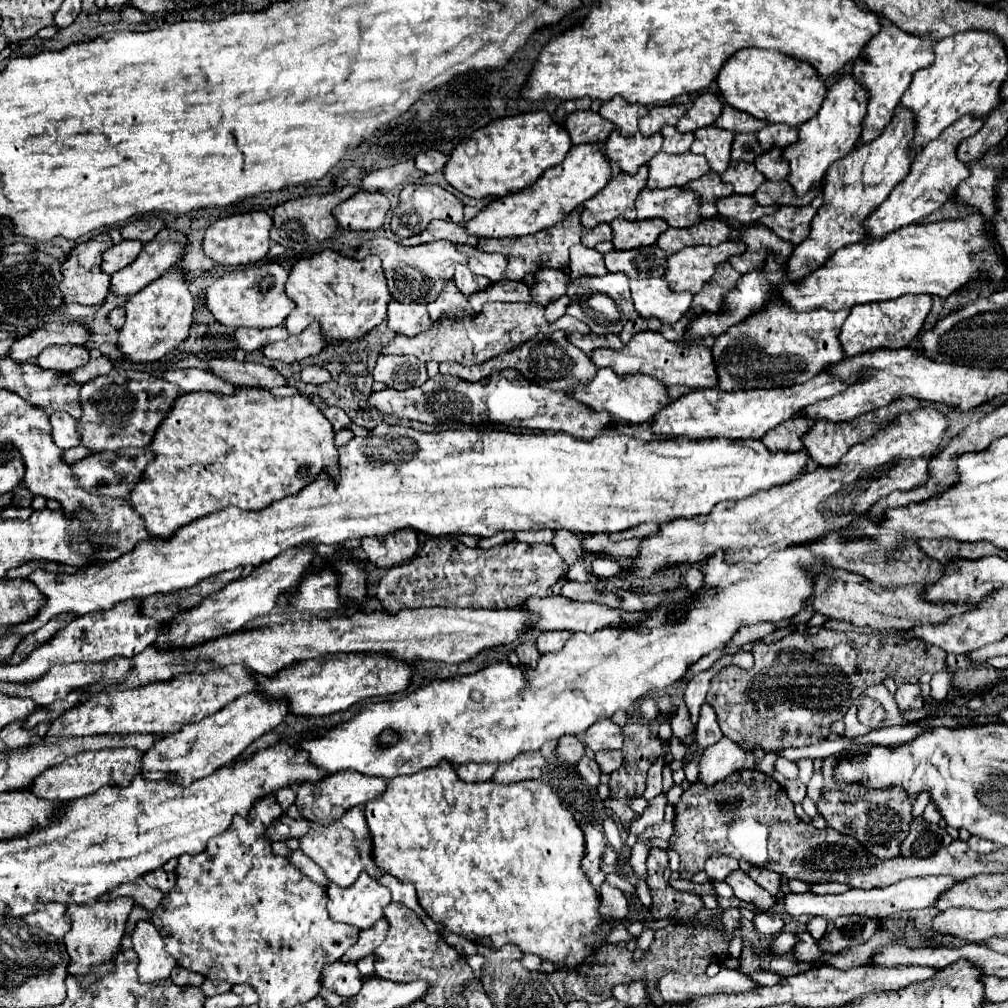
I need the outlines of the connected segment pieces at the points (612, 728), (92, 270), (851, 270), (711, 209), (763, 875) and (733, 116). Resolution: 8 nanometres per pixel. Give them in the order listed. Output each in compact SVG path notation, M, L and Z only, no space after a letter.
M602 719L594 723L586 733L584 733L584 745L590 747L594 753L598 751L612 751L622 747L622 729L614 725L610 719Z
M106 233L94 235L92 239L76 245L66 261L60 265L62 271L62 281L60 281L60 291L64 295L64 303L78 303L78 305L100 305L110 289L110 277L102 271L102 253L112 245L112 239Z
M972 213L964 219L954 221L908 225L884 235L884 239L866 239L860 243L846 245L838 249L820 269L796 281L790 281L786 277L786 267L776 261L774 253L768 253L760 269L744 273L736 287L724 295L724 307L720 311L706 311L702 315L692 317L678 343L692 345L708 337L716 339L740 321L746 321L750 315L764 311L766 305L774 299L780 299L798 313L820 307L828 311L840 311L852 309L858 303L896 299L906 293L928 293L948 297L964 283L974 279L980 271L988 271L988 275L994 281L1000 281L1004 277L1006 265L984 235L982 223L984 217L980 213Z
M706 173L704 177L698 177L694 181L688 181L684 185L684 189L690 189L694 191L698 197L700 197L700 215L704 219L710 219L710 217L716 217L716 199L720 197L728 197L734 193L732 185L728 183L722 183L720 175L716 173Z
M752 867L750 877L760 887L764 887L768 893L772 893L772 895L780 893L780 879L782 879L780 873L774 873L774 871L768 871L768 869L762 869L762 867Z
M724 105L720 117L714 125L720 129L726 129L726 131L732 131L732 133L756 133L762 127L766 127L768 123L760 121L748 113L742 113L730 105Z

